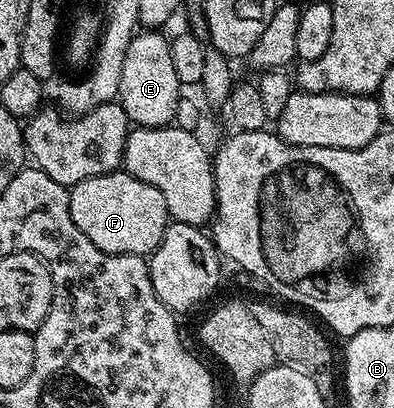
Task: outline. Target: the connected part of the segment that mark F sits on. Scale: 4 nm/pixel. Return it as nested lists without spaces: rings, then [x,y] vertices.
[[[119,171],[89,177],[70,189],[72,223],[100,247],[105,253],[127,253],[137,257],[149,255],[157,249],[171,220],[164,195],[148,183],[136,179],[130,173]]]

